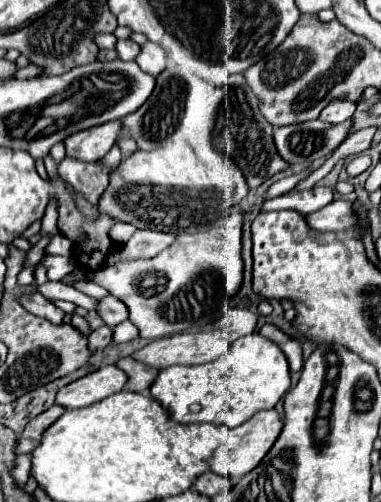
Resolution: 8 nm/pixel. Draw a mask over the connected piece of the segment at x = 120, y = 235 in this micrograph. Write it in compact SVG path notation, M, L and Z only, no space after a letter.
M115 222L113 226L111 226L111 230L109 230L109 236L113 238L113 242L115 244L123 244L123 242L127 242L131 236L133 236L133 232L135 232L137 228L133 226L133 224L125 224L125 222Z

